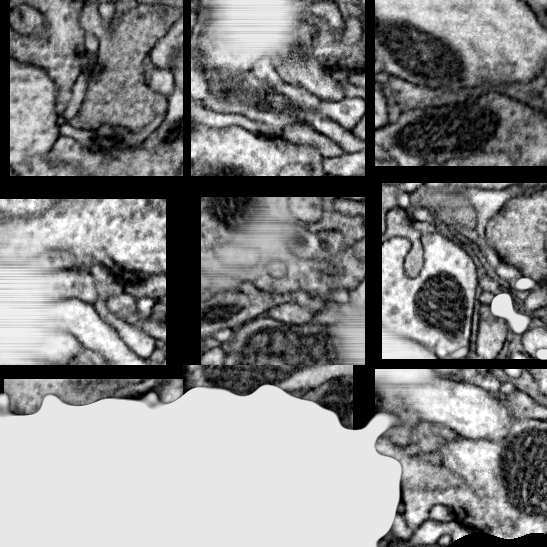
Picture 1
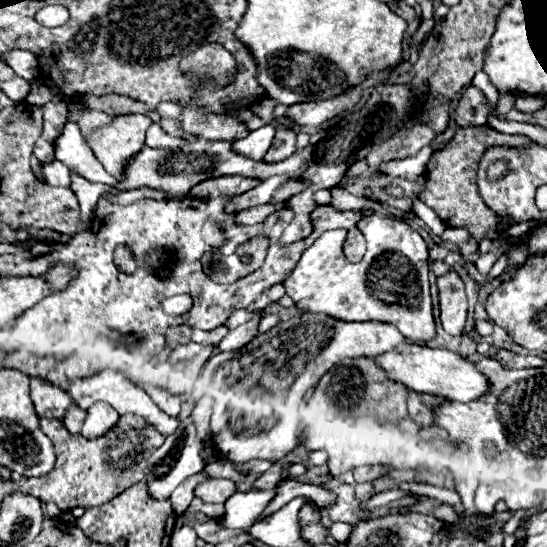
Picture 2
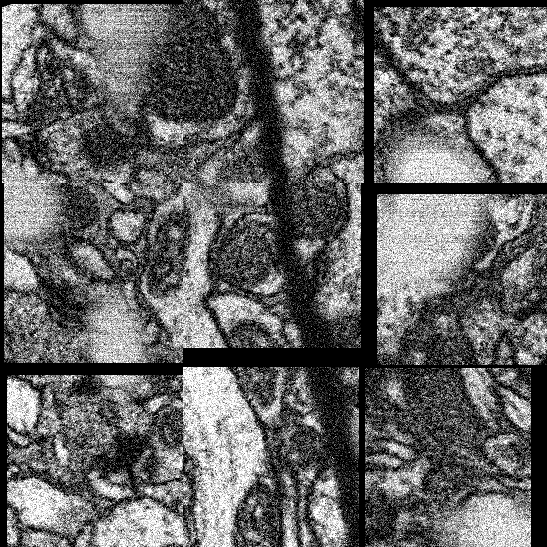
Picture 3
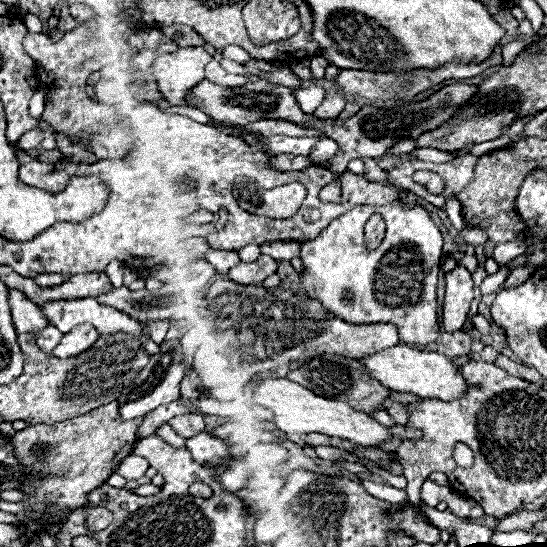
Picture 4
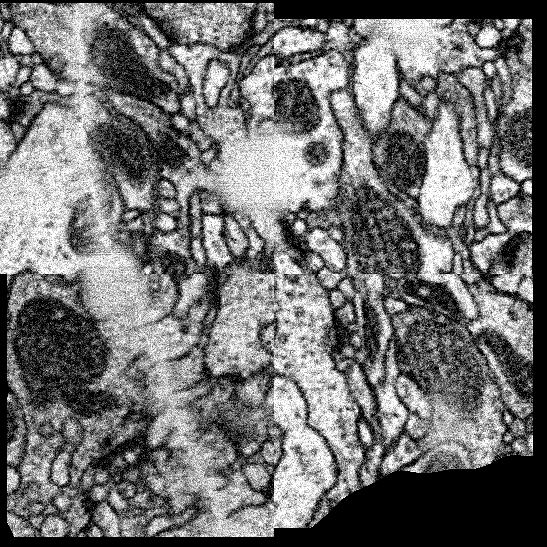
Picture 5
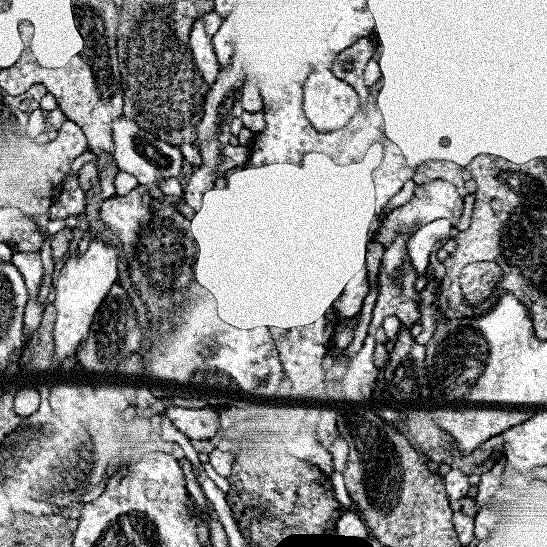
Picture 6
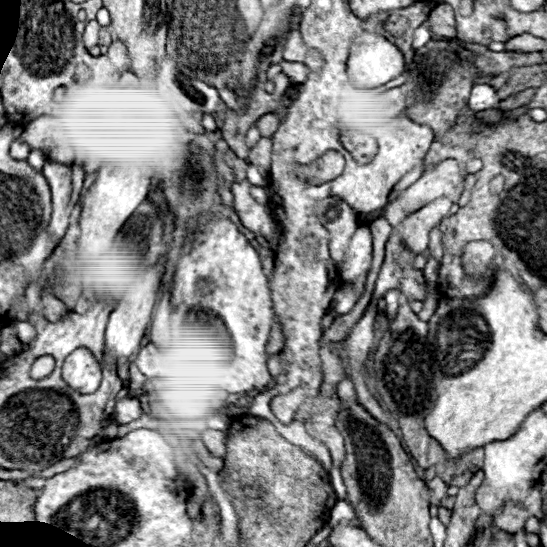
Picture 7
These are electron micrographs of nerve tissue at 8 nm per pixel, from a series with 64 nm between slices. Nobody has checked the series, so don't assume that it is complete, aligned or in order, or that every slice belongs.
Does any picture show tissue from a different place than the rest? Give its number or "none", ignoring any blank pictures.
3

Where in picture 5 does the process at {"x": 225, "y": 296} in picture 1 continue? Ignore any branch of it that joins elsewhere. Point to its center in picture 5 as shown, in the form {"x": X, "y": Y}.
{"x": 375, "y": 328}

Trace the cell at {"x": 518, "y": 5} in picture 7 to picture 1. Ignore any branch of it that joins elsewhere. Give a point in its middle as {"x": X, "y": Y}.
{"x": 27, "y": 21}

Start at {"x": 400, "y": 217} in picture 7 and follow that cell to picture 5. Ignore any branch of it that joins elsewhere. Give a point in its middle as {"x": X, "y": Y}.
{"x": 168, "y": 339}

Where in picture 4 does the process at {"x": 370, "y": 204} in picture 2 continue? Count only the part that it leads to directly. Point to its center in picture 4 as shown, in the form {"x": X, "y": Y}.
{"x": 375, "y": 173}

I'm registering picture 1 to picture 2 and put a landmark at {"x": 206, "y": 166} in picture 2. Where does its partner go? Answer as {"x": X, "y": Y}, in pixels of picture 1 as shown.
{"x": 302, "y": 116}

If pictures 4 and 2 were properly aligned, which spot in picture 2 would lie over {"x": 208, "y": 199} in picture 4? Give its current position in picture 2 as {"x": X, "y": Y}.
{"x": 181, "y": 283}

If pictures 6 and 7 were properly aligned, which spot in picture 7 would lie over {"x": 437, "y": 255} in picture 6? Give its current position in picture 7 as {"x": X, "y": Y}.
{"x": 438, "y": 232}

